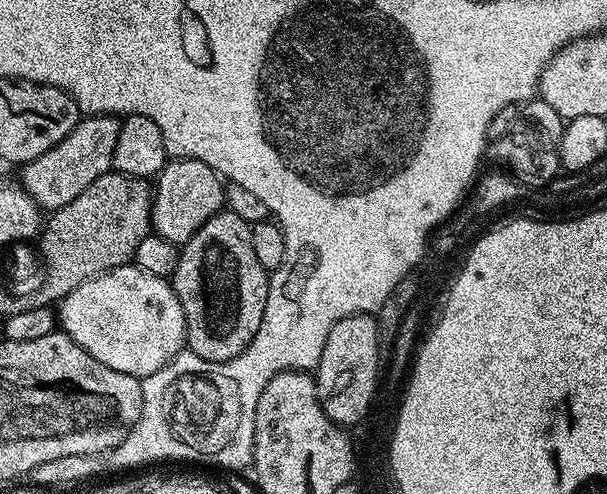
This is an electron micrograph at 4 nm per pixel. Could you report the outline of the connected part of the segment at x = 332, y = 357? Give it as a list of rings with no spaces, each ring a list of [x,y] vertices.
[[[357,313],[351,317],[340,319],[332,331],[328,331],[328,343],[324,343],[324,351],[320,355],[320,363],[316,370],[318,402],[330,409],[330,417],[338,417],[338,421],[354,421],[362,409],[366,409],[366,401],[370,401],[370,389],[374,389],[374,377],[380,373],[380,367],[372,359],[372,347],[375,345],[375,318],[368,313]]]

